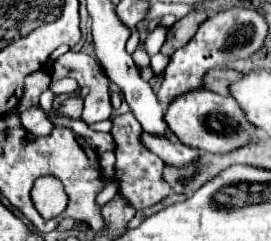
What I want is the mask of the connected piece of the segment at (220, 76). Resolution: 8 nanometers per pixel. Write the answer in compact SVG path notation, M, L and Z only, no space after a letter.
M212 68L206 72L204 80L202 80L202 86L206 90L212 90L216 94L228 94L228 84L238 80L240 78L240 72L230 72L226 68Z

